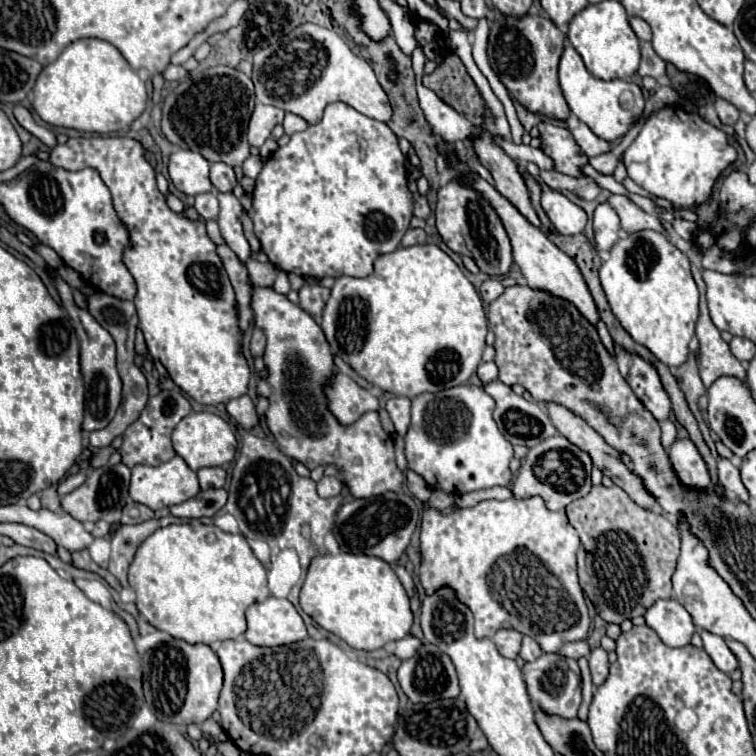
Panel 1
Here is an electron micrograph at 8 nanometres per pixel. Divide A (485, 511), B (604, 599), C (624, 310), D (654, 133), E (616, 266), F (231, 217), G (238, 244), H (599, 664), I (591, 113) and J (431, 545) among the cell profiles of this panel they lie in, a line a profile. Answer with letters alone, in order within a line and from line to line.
A J
B
C E
D
F G
H
I

